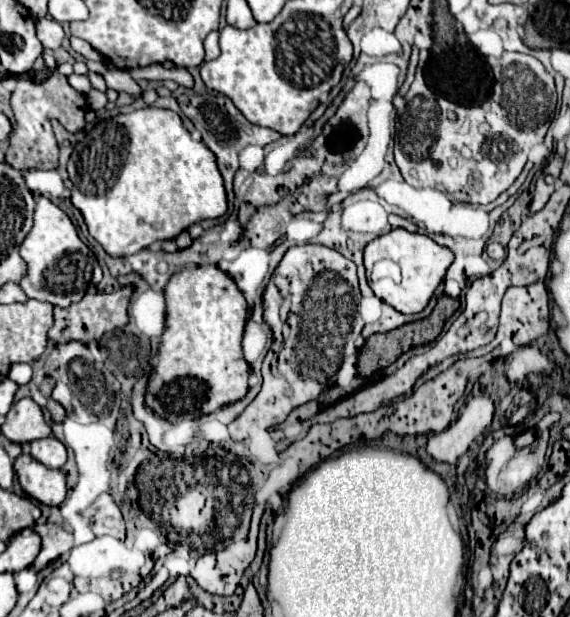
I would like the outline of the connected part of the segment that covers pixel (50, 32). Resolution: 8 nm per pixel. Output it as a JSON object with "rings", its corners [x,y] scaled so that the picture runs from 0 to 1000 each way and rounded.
{"rings":[[[72,29],[61,36],[61,45],[65,45],[65,62],[72,65],[72,71],[79,78],[104,78],[107,75],[107,65],[111,65],[111,45],[104,36],[89,32],[89,29]]]}

